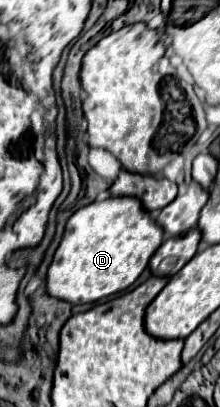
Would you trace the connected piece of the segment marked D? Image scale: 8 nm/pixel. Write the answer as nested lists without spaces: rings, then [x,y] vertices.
[[[111,196],[79,208],[65,226],[65,236],[47,272],[47,292],[71,304],[93,304],[127,290],[163,244],[163,230],[139,198]]]

